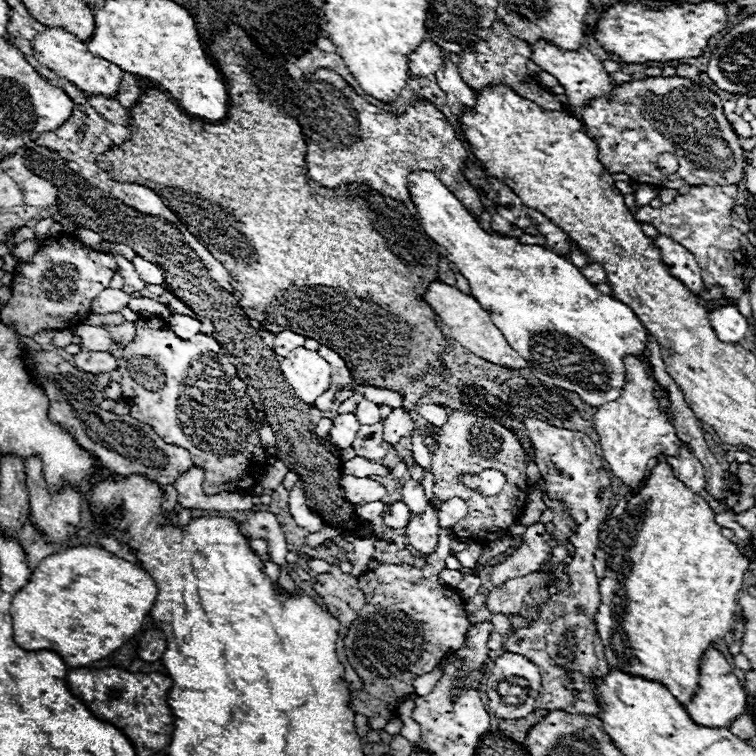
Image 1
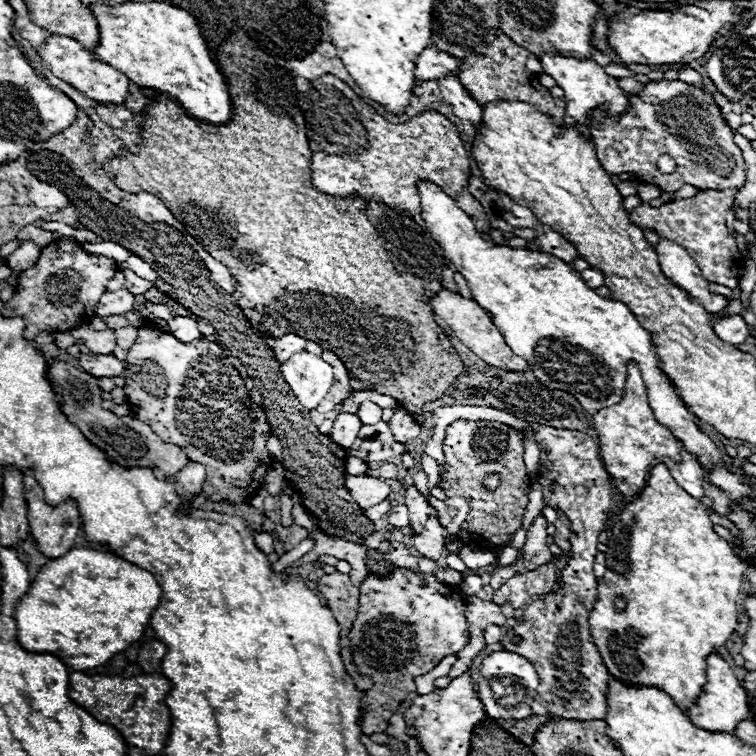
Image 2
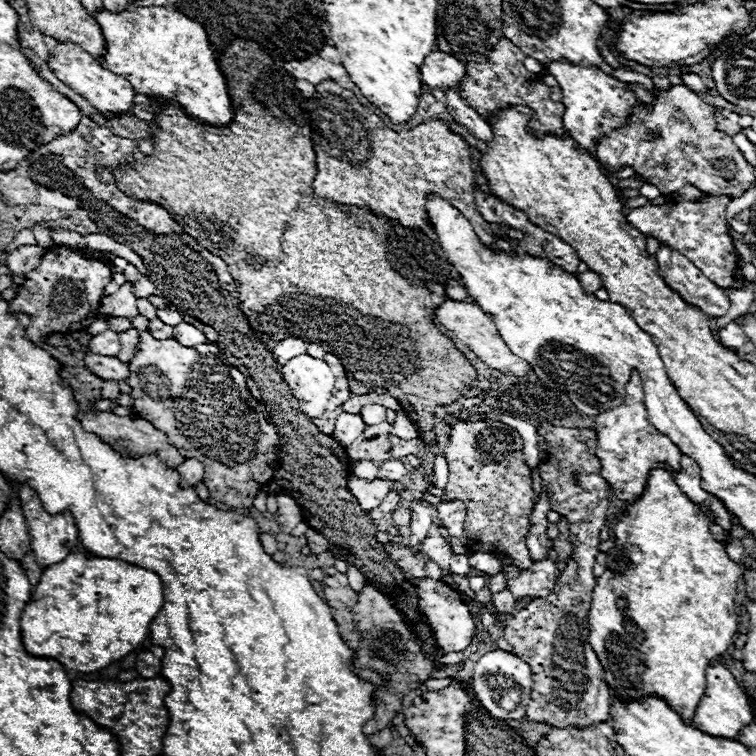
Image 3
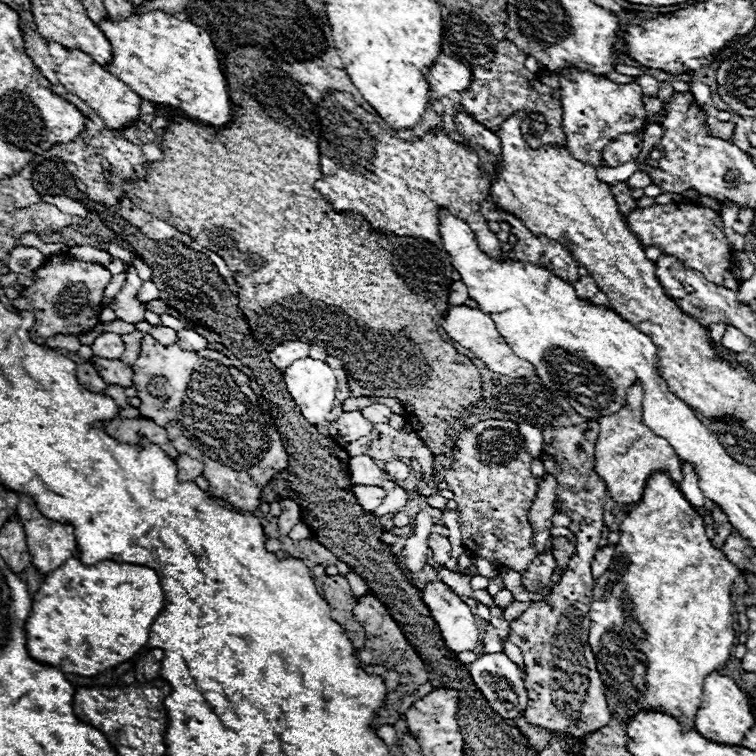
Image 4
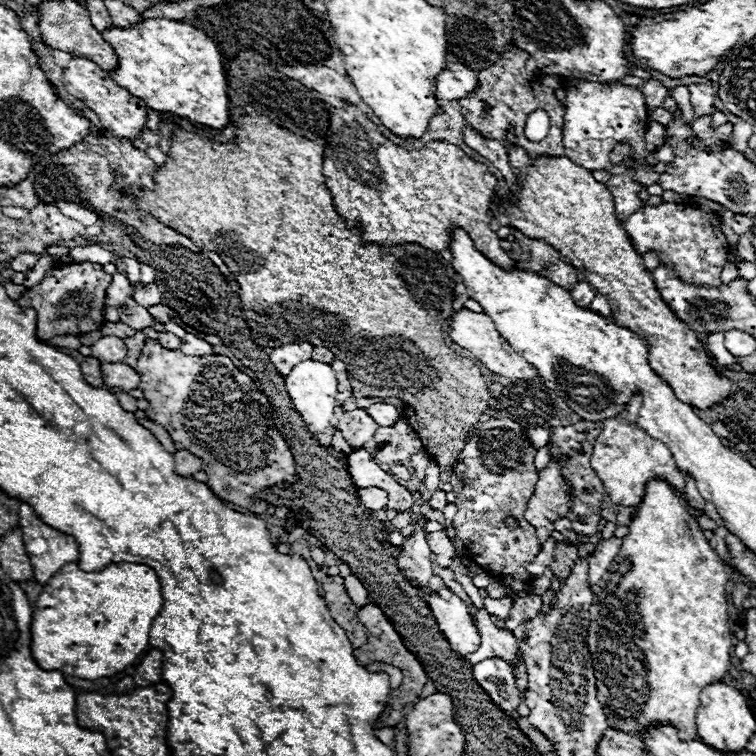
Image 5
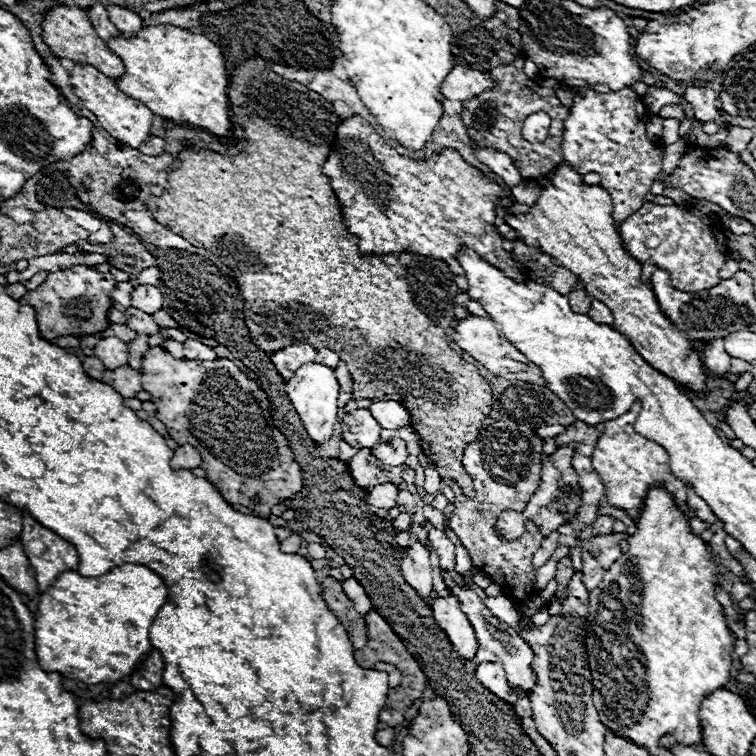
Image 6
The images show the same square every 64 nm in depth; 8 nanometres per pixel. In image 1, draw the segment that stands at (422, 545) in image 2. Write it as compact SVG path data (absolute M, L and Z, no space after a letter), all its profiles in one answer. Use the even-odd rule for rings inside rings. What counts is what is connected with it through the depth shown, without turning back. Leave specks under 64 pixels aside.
M426 508L422 516L412 514L410 522L406 526L406 538L408 544L414 546L422 554L432 554L436 548L436 538L438 538L438 514L434 508Z

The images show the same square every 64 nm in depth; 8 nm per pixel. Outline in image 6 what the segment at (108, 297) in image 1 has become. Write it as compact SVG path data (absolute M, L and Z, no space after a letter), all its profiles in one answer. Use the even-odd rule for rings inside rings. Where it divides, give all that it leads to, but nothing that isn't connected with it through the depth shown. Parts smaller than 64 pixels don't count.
M134 306L122 310L122 314L126 318L126 326L132 328L134 332L138 332L138 334L148 334L150 336L150 334L158 334L158 330L160 330L150 314L146 314L146 312L142 312Z

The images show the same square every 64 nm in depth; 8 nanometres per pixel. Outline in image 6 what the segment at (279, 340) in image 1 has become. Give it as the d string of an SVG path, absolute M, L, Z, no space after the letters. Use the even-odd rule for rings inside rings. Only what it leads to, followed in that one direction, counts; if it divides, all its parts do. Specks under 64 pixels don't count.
M292 344L270 354L272 364L276 366L278 374L282 374L284 380L290 380L294 370L298 370L302 362L314 362L314 358L316 358L316 350L310 344Z

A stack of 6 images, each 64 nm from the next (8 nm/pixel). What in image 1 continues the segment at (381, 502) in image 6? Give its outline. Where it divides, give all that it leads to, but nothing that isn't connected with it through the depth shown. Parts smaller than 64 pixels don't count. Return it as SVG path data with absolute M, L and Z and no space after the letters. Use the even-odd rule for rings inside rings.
M342 474L340 486L344 492L344 500L352 504L366 504L382 500L388 492L382 484L374 482L372 478L354 478L350 474Z

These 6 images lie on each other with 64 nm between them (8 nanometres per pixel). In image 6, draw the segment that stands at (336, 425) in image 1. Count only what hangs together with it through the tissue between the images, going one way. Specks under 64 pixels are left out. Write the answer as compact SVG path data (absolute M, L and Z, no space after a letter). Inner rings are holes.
M366 408L348 412L340 426L344 442L348 442L352 448L372 448L374 442L378 442L378 434L382 430Z

